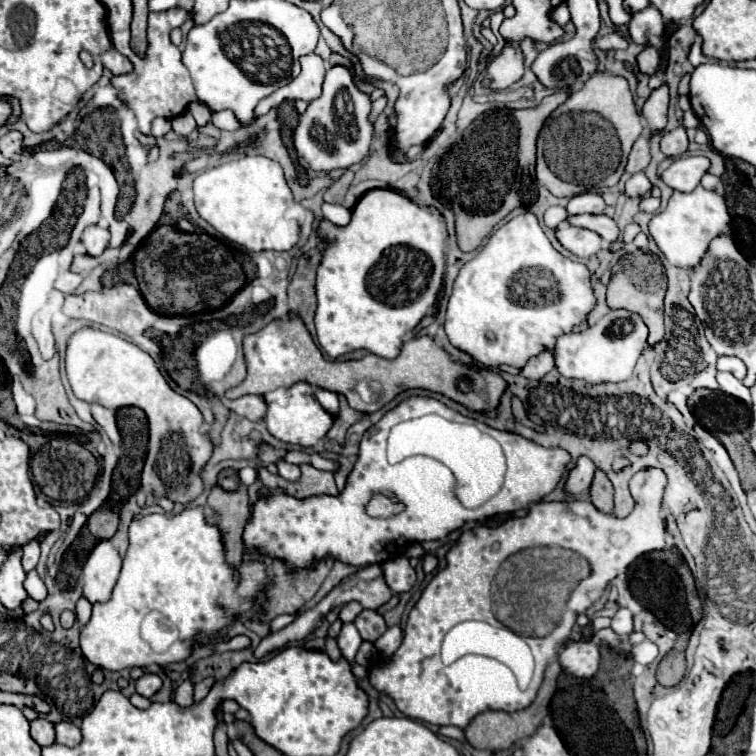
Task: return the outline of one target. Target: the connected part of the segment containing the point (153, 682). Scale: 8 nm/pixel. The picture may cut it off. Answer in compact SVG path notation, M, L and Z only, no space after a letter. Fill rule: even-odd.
M145 673L139 681L137 681L137 693L141 693L143 697L153 697L159 689L161 689L163 681L159 675L155 673Z

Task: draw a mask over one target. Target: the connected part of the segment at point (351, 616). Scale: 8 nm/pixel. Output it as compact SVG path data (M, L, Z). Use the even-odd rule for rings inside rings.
M349 601L343 609L341 609L341 615L339 615L339 619L343 621L343 623L349 623L349 621L355 621L355 617L359 615L363 611L363 607L357 603L357 601Z

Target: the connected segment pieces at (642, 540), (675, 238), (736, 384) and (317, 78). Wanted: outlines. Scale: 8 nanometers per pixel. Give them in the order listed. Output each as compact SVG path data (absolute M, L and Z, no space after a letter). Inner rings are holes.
M645 469L645 471L634 474L629 482L629 489L635 500L635 508L633 513L625 519L617 519L615 515L601 513L599 509L595 509L595 505L591 501L579 501L579 499L551 501L551 503L541 501L541 503L529 507L529 513L525 517L509 519L509 521L501 523L499 527L477 527L475 531L465 531L459 537L457 545L449 549L447 567L437 571L437 575L429 581L429 585L421 593L419 601L411 609L407 625L405 625L405 637L403 637L401 647L385 663L383 663L383 655L377 653L377 657L369 665L371 687L375 687L381 693L387 693L395 701L397 709L411 719L419 719L419 721L431 723L431 725L455 725L459 729L465 729L477 713L483 713L489 709L493 709L493 711L501 709L501 711L511 713L511 711L519 711L519 709L529 707L537 695L541 681L543 681L543 673L545 673L547 663L551 659L555 659L559 655L559 651L567 645L577 615L583 613L589 605L593 605L601 597L601 589L607 587L607 583L613 581L621 571L625 571L639 555L665 547L665 527L659 517L659 507L661 507L666 485L667 478L661 469ZM536 546L559 546L587 557L587 561L591 561L591 577L587 577L577 584L573 595L569 598L561 623L547 637L527 639L527 643L533 651L533 657L535 657L535 675L533 675L531 685L525 691L517 689L517 681L515 681L513 671L507 665L499 663L497 659L489 659L489 657L461 657L453 665L443 665L441 663L441 641L443 641L445 633L449 629L453 629L457 623L463 623L469 619L487 621L487 623L495 625L495 615L491 613L491 581L493 581L495 573L499 571L499 565L511 553L515 553L515 549Z
M697 187L691 195L687 195L687 193L679 193L679 195L681 195L677 199L679 205L675 205L675 191L673 191L667 209L649 221L649 233L657 241L659 249L663 251L663 255L667 257L667 261L671 265L683 267L683 269L693 269L705 257L707 245L711 243L711 239L727 233L731 217L729 217L723 197L717 195L715 191Z
M717 373L717 383L719 383L723 393L727 393L727 395L731 395L735 399L741 399L745 403L751 403L749 389L739 379L735 379L731 373Z
M309 53L309 55L303 55L299 61L301 61L299 77L295 77L289 85L277 89L277 91L281 91L281 101L303 99L303 101L311 103L321 93L323 77L327 71L323 59L315 53Z

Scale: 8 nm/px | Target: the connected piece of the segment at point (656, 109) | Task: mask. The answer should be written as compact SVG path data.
M663 83L659 89L651 93L651 97L645 101L641 113L653 133L663 131L667 123L667 105L669 105L669 89L667 83Z

